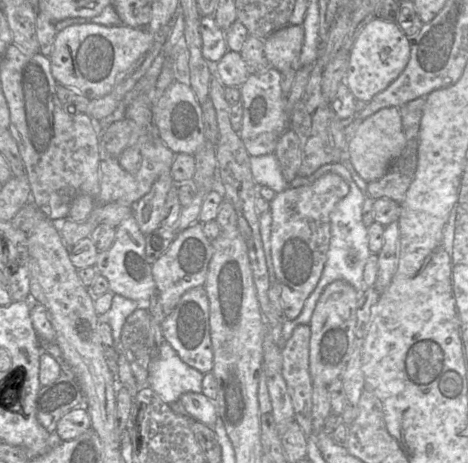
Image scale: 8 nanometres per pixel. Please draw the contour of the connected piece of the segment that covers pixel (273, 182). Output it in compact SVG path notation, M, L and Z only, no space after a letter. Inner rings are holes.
M274 153L250 157L250 169L257 186L267 186L275 193L279 193L288 188L310 185L318 176L331 173L331 164L321 166L310 176L296 176L291 182L284 179Z

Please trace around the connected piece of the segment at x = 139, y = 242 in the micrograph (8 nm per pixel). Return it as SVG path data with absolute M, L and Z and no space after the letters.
M131 214L116 227L112 246L105 251L98 252L94 267L107 279L111 293L138 303L149 303L150 298L157 291L151 265L146 261L145 235L140 231L135 217Z

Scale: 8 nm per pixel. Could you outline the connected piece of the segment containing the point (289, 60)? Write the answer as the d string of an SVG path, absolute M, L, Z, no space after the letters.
M288 24L264 39L264 56L280 73L291 68L297 71L303 40L302 26Z

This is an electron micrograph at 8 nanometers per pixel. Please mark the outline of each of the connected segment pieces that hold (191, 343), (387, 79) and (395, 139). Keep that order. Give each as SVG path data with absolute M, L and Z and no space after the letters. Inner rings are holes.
M204 286L186 291L173 311L160 323L164 340L171 345L181 360L202 374L212 371L213 352L209 325L209 300Z
M373 18L356 37L349 54L345 82L354 97L368 103L402 73L410 58L410 39L396 22Z
M386 107L366 118L349 138L346 160L366 183L370 183L385 175L392 162L403 153L405 147L406 137L399 108Z

